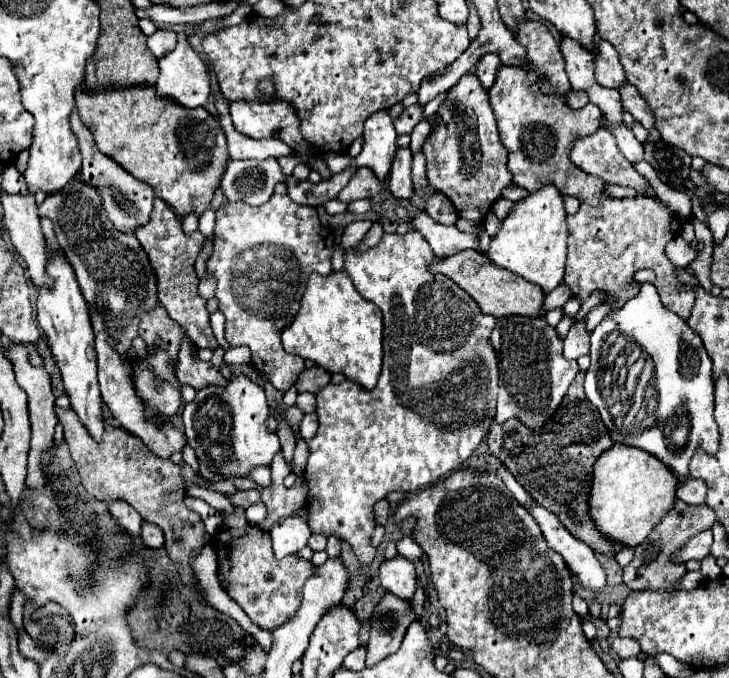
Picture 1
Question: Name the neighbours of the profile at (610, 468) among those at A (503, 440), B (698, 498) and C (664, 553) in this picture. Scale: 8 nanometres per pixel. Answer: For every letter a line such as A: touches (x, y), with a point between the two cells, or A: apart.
A: touches (588, 502)
B: touches (676, 490)
C: touches (656, 524)

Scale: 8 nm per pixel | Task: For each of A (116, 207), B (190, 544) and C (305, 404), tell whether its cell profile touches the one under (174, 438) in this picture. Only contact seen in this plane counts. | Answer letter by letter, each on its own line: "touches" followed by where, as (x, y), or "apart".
A: touches (102, 204)
B: touches (144, 443)
C: apart

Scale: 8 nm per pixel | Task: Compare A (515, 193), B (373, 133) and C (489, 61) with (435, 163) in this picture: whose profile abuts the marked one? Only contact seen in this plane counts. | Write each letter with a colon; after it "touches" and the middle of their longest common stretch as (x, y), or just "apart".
A: touches (505, 188)
B: apart
C: touches (480, 82)

